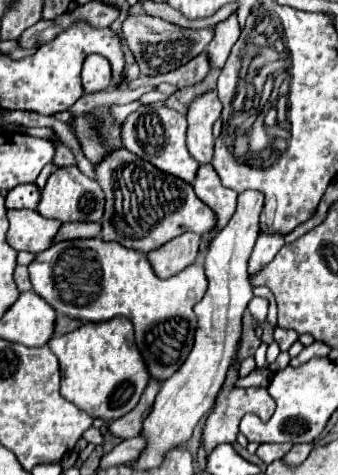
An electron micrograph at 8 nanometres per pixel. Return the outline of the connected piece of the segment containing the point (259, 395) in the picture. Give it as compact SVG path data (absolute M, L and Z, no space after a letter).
M234 362L232 368L230 368L230 372L228 372L228 380L224 382L224 386L220 390L220 396L216 398L216 404L214 404L214 408L212 408L212 412L210 412L208 420L206 420L204 432L202 432L206 452L210 452L212 448L216 448L218 444L224 444L224 442L234 444L236 434L238 434L238 424L240 424L240 420L242 420L244 414L254 412L262 420L268 420L274 414L276 403L272 400L272 396L268 396L266 388L234 388L236 378L238 378L238 364Z

